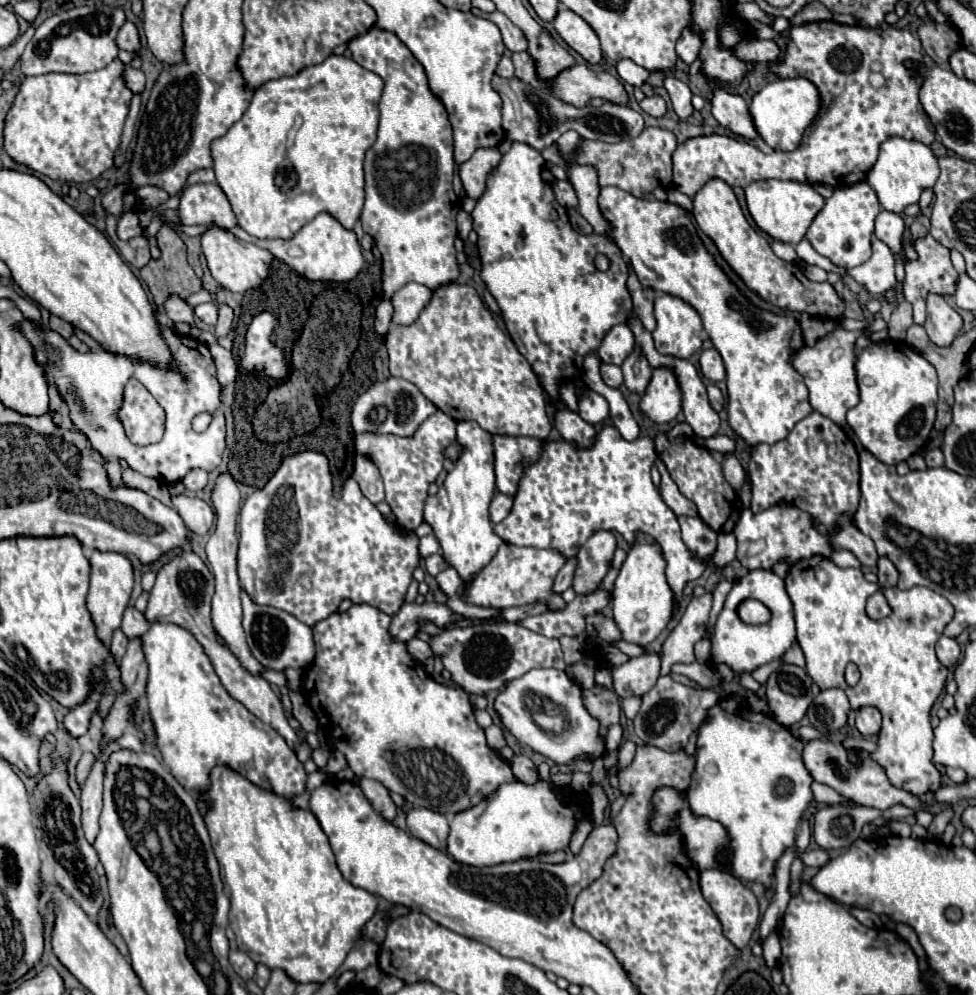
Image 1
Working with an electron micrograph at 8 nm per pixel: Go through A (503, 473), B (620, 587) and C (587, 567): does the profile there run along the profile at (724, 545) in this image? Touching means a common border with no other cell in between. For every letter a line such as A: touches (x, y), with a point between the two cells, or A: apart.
A: touches (528, 468)
B: touches (662, 557)
C: touches (590, 536)

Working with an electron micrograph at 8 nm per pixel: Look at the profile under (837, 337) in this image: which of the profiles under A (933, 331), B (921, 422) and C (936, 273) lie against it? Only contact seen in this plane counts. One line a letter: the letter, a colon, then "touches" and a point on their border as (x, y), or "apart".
A: apart
B: touches (858, 392)
C: apart

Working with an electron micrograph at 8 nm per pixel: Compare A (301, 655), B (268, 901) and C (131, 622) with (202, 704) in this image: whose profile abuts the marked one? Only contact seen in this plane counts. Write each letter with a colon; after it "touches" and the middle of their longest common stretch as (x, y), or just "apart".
A: apart
B: touches (241, 776)
C: touches (146, 630)

